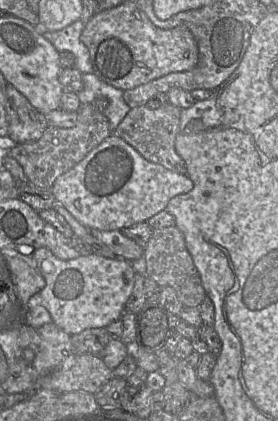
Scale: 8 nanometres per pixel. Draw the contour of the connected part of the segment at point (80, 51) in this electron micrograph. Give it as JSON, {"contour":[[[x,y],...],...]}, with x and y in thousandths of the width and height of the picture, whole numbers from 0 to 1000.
{"contour":[[[288,45],[273,48],[259,57],[209,74],[173,74],[158,59],[137,55],[122,59],[126,71],[144,83],[155,83],[209,124],[248,121],[266,131],[270,152],[266,159],[291,173],[335,173],[335,159],[324,145],[324,131],[317,114],[295,102],[288,83],[320,45],[295,52]]]}

